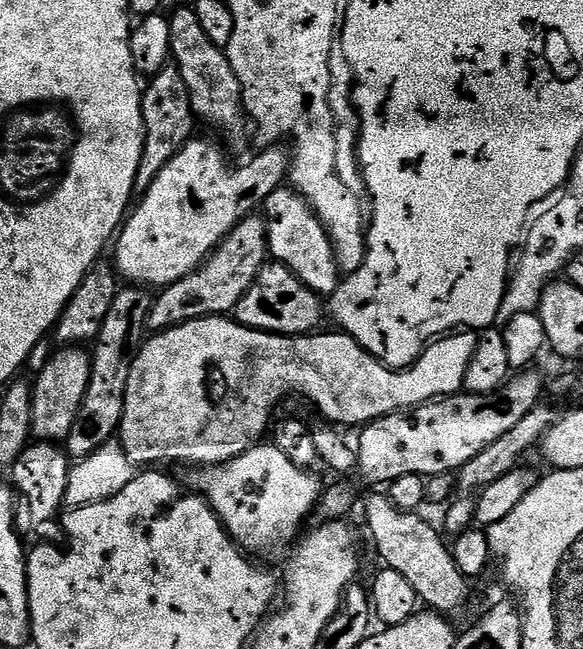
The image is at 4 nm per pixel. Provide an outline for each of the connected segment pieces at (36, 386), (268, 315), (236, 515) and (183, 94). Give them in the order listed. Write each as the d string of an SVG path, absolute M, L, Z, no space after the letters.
M60 346L48 357L46 366L35 373L34 383L31 385L32 405L30 406L31 435L40 442L64 442L70 434L70 426L74 426L74 418L78 418L78 410L82 406L82 398L86 398L86 386L90 386L90 370L92 357L80 346Z
M275 262L265 263L250 290L246 290L246 294L238 302L234 313L236 323L277 336L303 336L315 333L321 327L319 324L323 316L325 319L326 308L321 297L308 289L290 269Z
M261 442L224 464L196 466L189 472L189 489L208 501L224 531L248 554L272 552L294 539L322 495L316 472L295 465L271 442Z
M166 66L147 83L140 102L144 119L144 145L135 187L135 191L140 194L152 185L162 166L166 166L168 159L180 149L185 140L189 139L188 120L193 119L192 107L188 105L188 92L177 68Z

